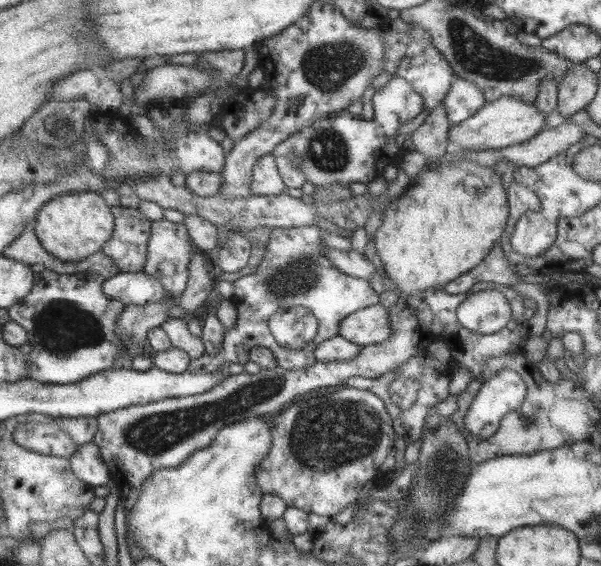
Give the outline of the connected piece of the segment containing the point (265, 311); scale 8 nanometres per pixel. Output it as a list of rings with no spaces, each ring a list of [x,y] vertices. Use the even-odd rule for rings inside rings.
[[[317,225],[272,229],[259,267],[252,274],[231,281],[233,294],[229,299],[236,306],[235,326],[224,331],[215,354],[201,356],[203,364],[199,360],[191,362],[189,372],[213,372],[223,362],[245,364],[247,352],[254,347],[269,349],[279,368],[297,370],[311,366],[315,362],[315,346],[323,340],[339,336],[337,331],[342,318],[356,310],[379,303],[379,295],[372,290],[367,280],[347,277],[331,267],[331,261],[323,257],[323,246],[325,244],[321,240],[321,229]],[[295,305],[304,306],[312,312],[317,324],[316,336],[300,351],[283,350],[272,339],[268,318],[278,308]]]

